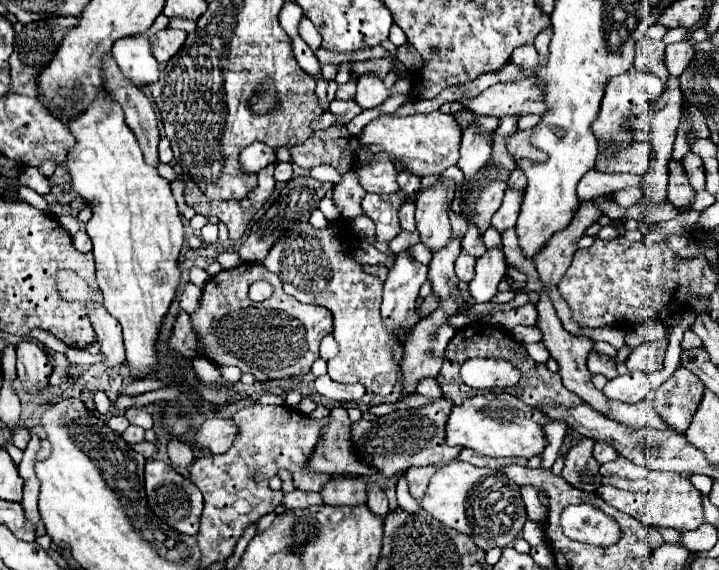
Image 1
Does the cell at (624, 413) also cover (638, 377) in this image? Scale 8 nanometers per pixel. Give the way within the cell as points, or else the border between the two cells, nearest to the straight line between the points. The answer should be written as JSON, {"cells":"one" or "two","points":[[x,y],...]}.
{"cells":"two","points":[[611,401],[618,401],[626,404],[637,404],[638,402],[641,402],[642,400],[645,400],[647,397],[650,396]]}

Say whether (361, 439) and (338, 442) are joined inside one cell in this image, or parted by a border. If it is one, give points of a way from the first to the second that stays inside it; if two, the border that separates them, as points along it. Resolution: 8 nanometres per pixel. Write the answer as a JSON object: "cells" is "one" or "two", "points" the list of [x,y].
{"cells":"two","points":[[351,422],[349,425],[350,443],[353,453],[357,456],[357,461],[375,468],[377,472]]}

